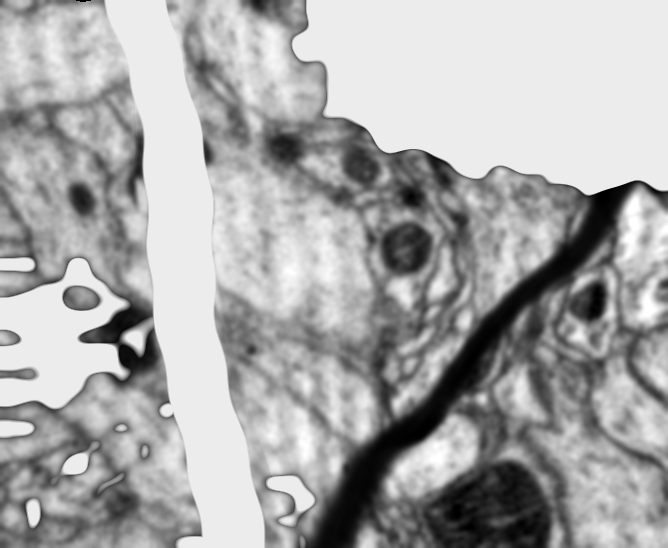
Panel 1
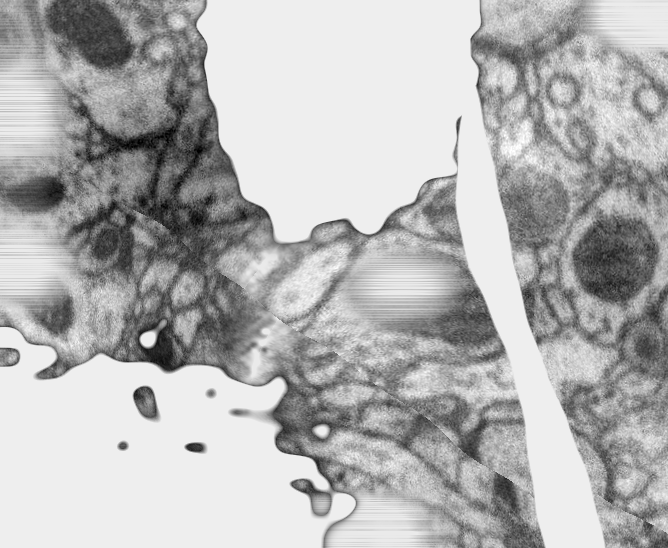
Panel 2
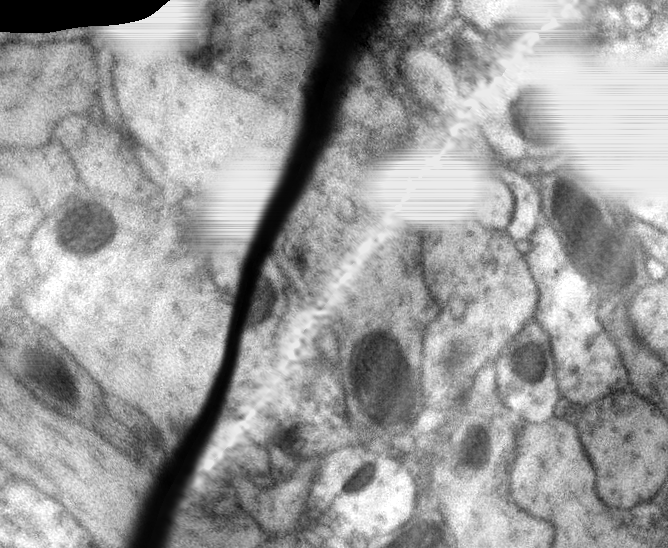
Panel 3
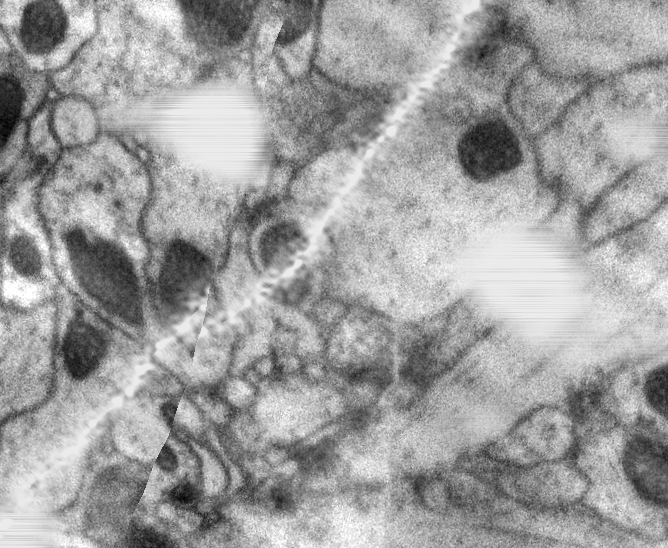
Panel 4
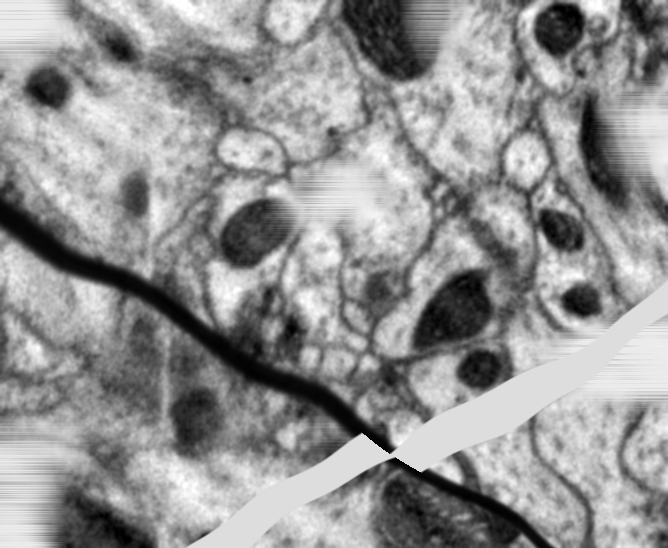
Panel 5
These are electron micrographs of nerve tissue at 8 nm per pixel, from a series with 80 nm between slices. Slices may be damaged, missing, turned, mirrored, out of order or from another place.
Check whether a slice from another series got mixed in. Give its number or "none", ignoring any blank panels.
2

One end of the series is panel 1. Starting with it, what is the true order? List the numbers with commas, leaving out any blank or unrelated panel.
1, 3, 4, 5

